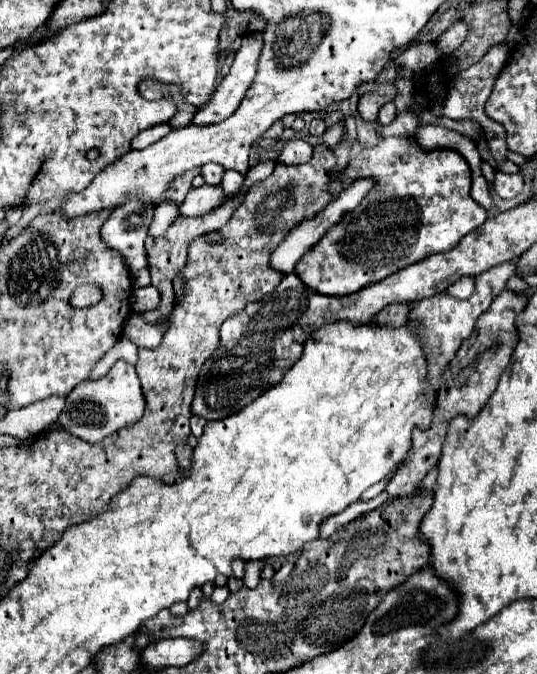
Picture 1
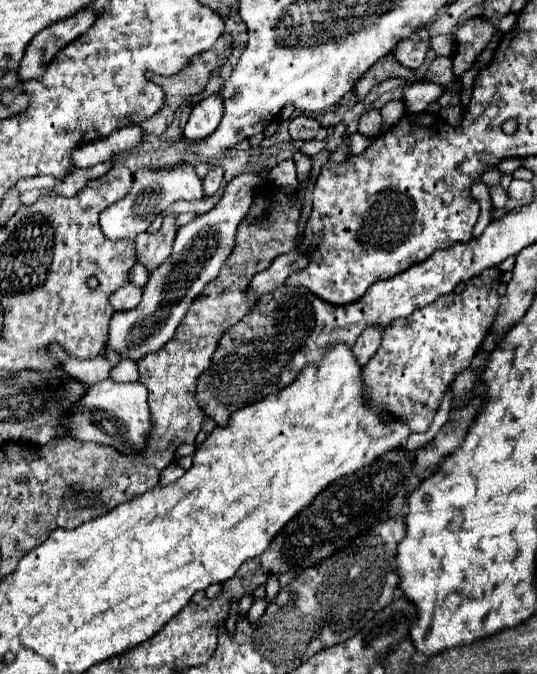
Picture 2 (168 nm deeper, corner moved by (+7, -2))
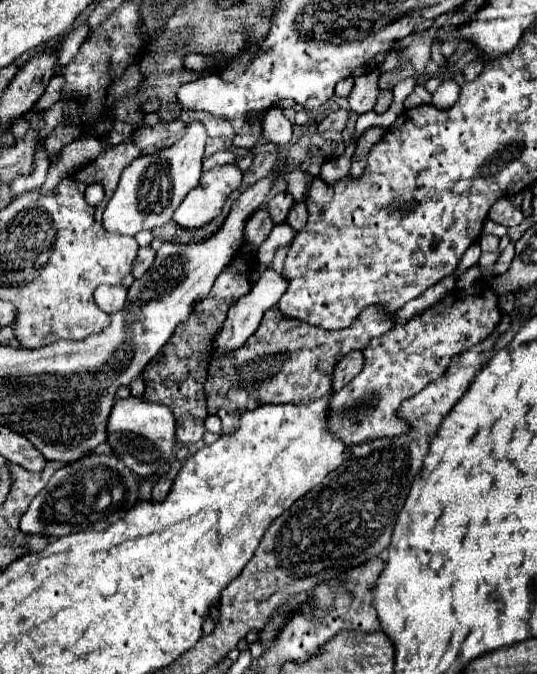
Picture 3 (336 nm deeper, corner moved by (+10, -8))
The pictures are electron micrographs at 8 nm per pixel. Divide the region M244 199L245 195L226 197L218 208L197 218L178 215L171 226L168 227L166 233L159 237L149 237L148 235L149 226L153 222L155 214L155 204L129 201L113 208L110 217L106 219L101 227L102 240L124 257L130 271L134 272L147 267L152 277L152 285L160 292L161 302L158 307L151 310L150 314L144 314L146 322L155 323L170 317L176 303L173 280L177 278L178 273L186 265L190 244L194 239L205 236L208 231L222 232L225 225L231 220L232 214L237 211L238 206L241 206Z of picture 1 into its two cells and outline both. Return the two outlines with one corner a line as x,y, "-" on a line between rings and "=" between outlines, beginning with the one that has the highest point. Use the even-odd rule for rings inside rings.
245,195
226,197
218,208
197,218
178,215
162,236
146,238
145,250
148,262
147,268
152,277
151,283
157,288
158,292
160,292
161,297
161,302
158,307
156,307
155,310
151,310
152,312
150,312
150,314
144,314
144,316
146,316
146,322
155,323
170,317
176,303
173,280
177,278
178,273
180,273
186,265
190,244
194,239
205,236
208,231
222,232
225,225
231,220
232,214
237,211
238,206
241,206
241,202
243,202
244,199
=
129,201
113,208
101,227
102,240
124,257
132,272
148,265
145,241
154,214
155,204

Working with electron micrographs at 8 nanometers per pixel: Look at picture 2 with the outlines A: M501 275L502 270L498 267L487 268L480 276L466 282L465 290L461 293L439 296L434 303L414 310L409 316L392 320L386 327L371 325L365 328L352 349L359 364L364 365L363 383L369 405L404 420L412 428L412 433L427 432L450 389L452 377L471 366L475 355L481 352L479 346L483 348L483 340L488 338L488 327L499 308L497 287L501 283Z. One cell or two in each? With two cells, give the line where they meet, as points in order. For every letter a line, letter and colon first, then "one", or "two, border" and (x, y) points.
A: two, border (384, 327), (380, 344), (363, 364)

